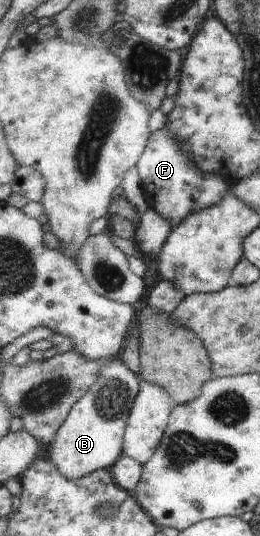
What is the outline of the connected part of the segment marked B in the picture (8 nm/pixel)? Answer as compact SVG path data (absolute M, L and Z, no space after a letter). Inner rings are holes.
M120 358L102 368L100 379L81 400L61 425L48 450L59 472L69 480L80 479L98 470L110 470L124 454L124 434L132 408L140 389L141 377L136 376Z

